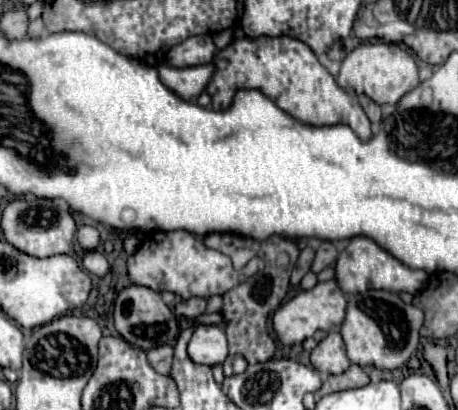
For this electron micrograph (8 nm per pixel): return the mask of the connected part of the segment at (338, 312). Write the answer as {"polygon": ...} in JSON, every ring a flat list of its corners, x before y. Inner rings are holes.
{"polygon":[[328,280,328,282,318,282,312,290,304,290,296,294,292,300,288,300,284,306,280,306,272,316,272,326,278,340,284,346,292,346,296,342,304,342,306,338,310,338,316,330,336,328,338,324,342,324,344,312,346,312,346,298,338,288,336,280]]}

